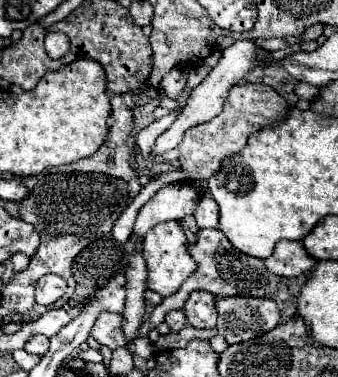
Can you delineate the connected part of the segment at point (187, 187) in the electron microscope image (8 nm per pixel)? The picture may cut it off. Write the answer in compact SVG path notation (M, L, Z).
M190 183L164 185L140 211L134 223L134 237L142 239L154 225L170 219L184 219L192 215L200 201L200 191Z

